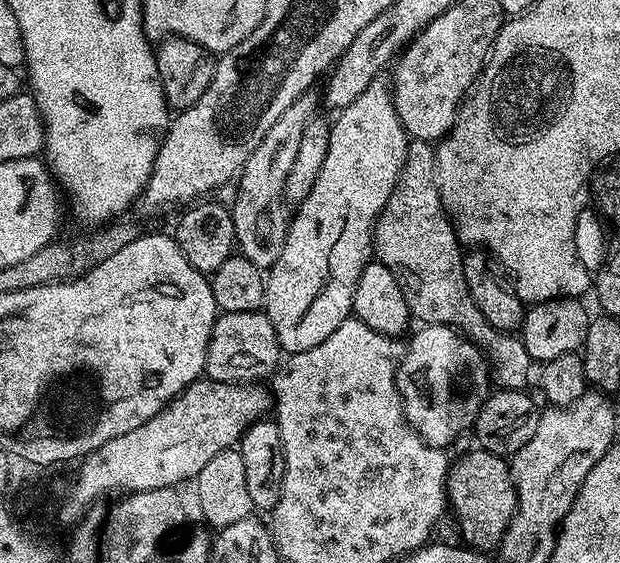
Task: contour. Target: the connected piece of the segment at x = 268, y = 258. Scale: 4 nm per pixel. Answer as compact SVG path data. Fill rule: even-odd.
M312 90L297 97L293 106L288 106L285 114L281 114L281 118L277 118L277 122L269 126L265 138L257 142L257 150L249 154L237 177L239 189L235 192L235 204L230 205L235 242L241 255L258 268L270 270L285 246L289 223L289 208L287 212L288 205L283 195L285 178L289 178L289 170L293 170L293 161L297 159L297 149L301 146L301 130L305 130L305 126L318 113L315 112L318 108L321 108L318 91Z

